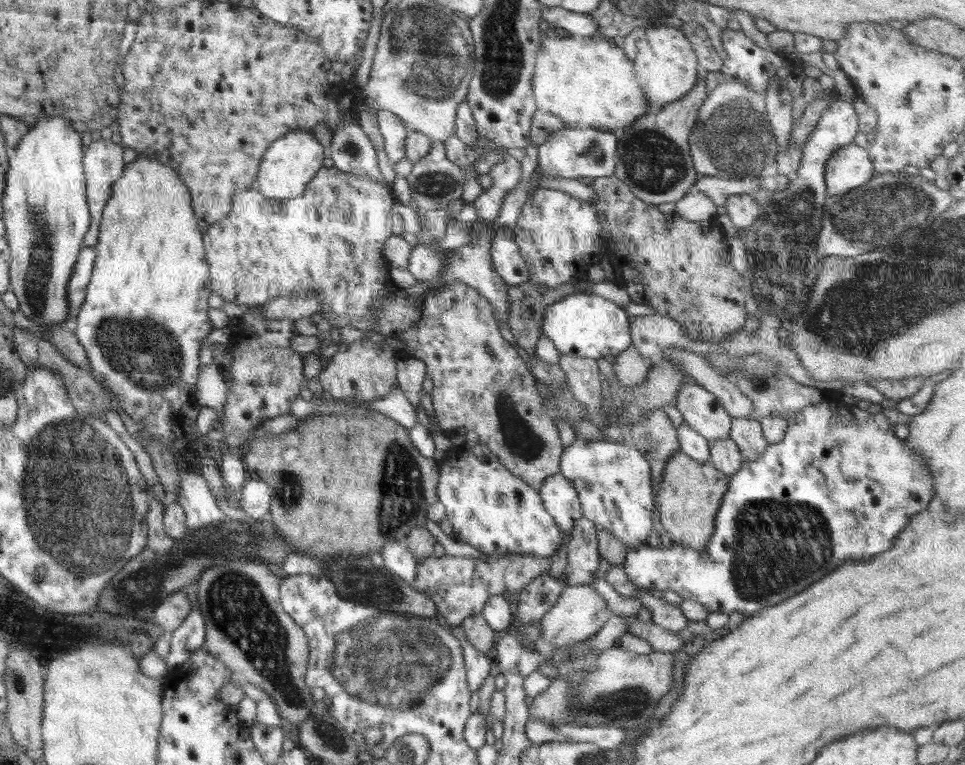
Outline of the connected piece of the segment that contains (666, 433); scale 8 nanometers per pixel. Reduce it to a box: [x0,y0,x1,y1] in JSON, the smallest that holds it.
[632,409,680,480]

